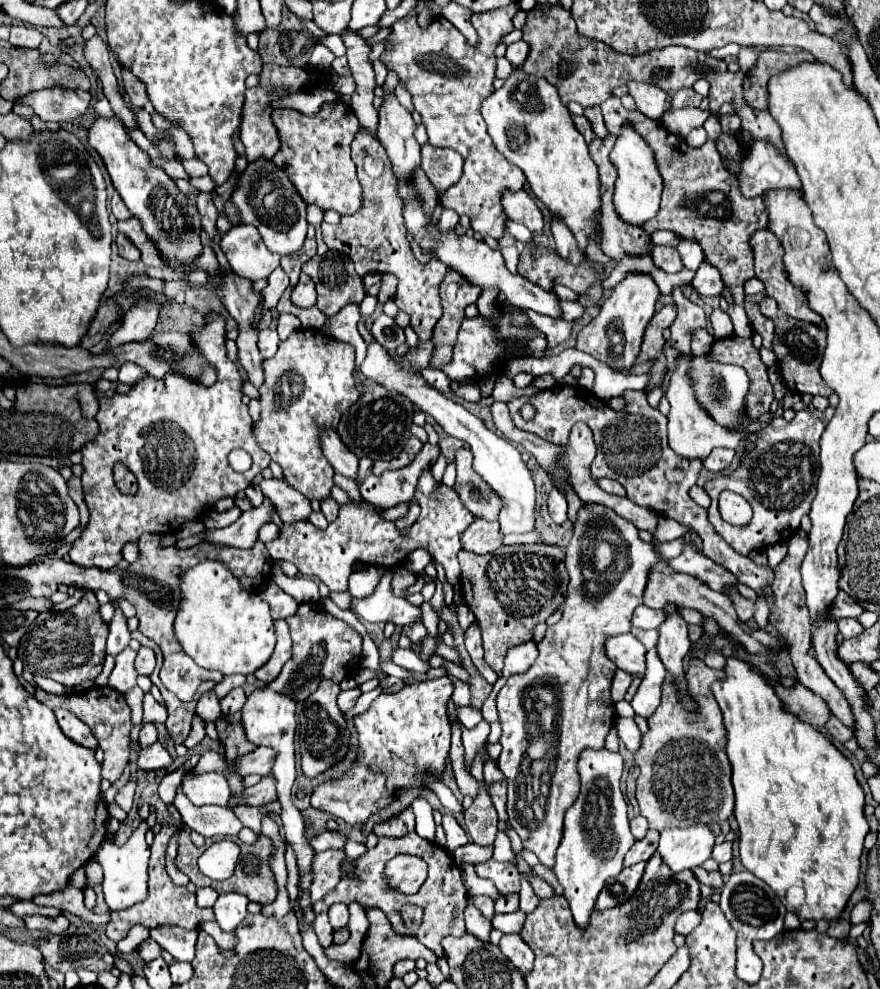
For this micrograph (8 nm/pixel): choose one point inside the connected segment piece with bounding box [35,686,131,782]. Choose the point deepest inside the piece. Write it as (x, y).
(104, 710)

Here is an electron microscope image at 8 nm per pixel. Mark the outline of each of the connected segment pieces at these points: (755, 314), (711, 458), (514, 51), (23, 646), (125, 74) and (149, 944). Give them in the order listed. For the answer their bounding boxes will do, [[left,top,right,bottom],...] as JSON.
[[745,302,773,350],[703,448,735,472],[505,40,527,66],[17,592,109,686],[121,68,149,108],[139,938,163,962]]

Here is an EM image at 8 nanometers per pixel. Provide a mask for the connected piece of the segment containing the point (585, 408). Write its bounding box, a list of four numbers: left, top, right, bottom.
[507,384,773,606]

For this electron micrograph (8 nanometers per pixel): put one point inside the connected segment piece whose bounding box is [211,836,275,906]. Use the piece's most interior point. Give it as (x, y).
(252, 877)

